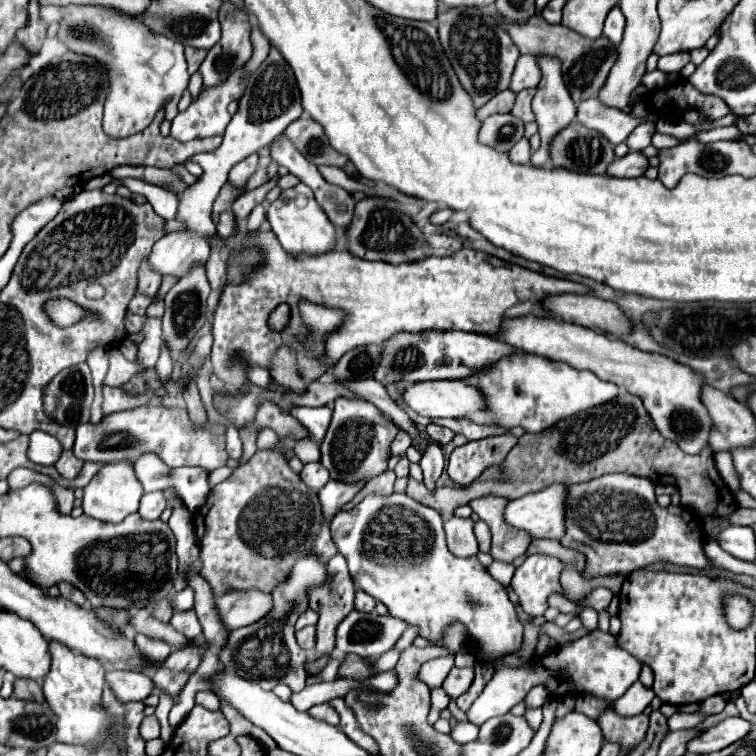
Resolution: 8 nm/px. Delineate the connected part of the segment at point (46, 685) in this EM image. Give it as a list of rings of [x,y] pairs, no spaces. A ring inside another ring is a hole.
[[[49,642],[51,652],[51,668],[47,676],[43,678],[43,694],[49,702],[51,710],[59,716],[57,722],[57,742],[67,744],[99,744],[111,740],[111,734],[119,740],[123,740],[123,728],[111,730],[111,718],[101,708],[101,692],[105,682],[105,670],[103,666],[89,656],[83,656],[79,652],[71,652],[67,646],[59,642]]]

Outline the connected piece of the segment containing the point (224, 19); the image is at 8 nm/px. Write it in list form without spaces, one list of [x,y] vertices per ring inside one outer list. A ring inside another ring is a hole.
[[[223,2],[219,10],[219,22],[223,26],[223,36],[207,52],[207,58],[199,68],[205,86],[223,82],[233,70],[243,66],[253,52],[249,40],[251,24],[243,10],[235,8],[231,2]]]

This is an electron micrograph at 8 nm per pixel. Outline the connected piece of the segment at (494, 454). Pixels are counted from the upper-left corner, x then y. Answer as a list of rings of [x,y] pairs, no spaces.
[[[511,434],[467,442],[465,446],[453,450],[447,464],[447,474],[455,484],[469,486],[473,480],[477,480],[483,474],[485,468],[501,466],[505,462],[507,452],[515,444],[517,438]]]

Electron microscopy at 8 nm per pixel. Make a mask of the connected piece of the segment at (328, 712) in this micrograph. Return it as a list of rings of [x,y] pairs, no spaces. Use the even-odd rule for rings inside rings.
[[[317,704],[309,710],[311,716],[315,716],[317,720],[323,720],[323,722],[329,722],[333,726],[339,724],[339,714],[335,712],[335,708],[331,704]]]

